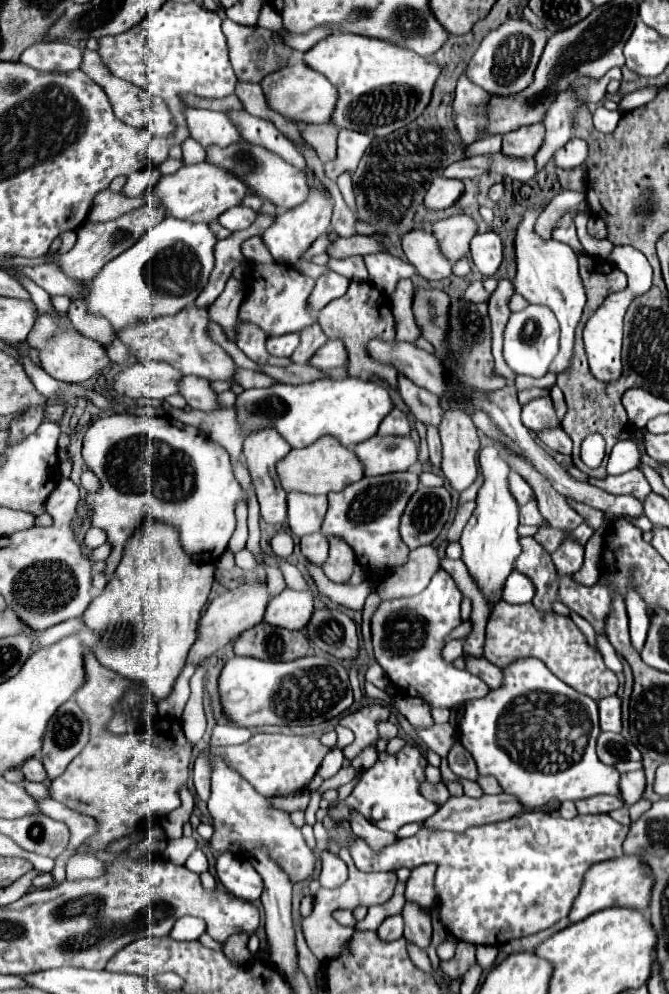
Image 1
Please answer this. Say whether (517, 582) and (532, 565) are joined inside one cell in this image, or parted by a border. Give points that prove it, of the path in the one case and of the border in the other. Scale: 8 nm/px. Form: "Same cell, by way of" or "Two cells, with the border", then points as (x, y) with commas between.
Two cells, with the border (515, 569), (522, 571), (523, 573), (526, 573), (526, 576), (529, 576), (530, 580), (533, 580), (534, 586), (536, 587), (536, 593), (531, 603)

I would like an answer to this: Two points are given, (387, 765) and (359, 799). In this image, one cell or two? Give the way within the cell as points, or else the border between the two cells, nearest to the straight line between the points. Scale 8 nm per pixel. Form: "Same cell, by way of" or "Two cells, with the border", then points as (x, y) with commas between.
Same cell, by way of (386, 781)

